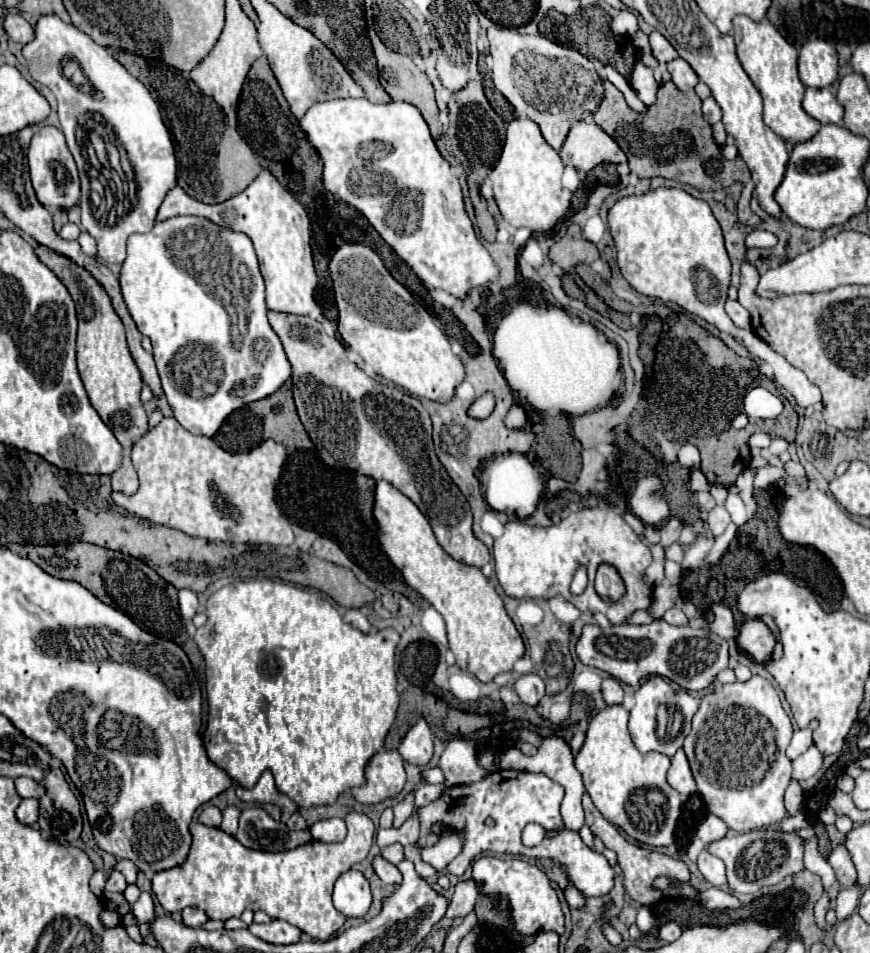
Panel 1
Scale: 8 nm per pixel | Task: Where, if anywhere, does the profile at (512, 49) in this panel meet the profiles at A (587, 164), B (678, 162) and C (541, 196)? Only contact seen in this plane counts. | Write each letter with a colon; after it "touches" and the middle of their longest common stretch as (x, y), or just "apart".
A: touches (569, 129)
B: touches (602, 98)
C: touches (540, 132)

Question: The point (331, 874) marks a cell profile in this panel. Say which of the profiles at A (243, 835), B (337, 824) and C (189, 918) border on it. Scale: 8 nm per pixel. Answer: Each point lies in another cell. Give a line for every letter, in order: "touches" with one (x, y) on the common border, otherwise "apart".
A: touches (268, 851)
B: touches (337, 841)
C: touches (196, 907)

